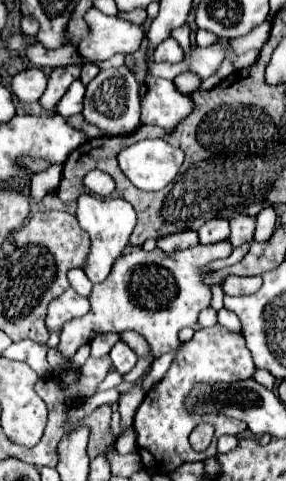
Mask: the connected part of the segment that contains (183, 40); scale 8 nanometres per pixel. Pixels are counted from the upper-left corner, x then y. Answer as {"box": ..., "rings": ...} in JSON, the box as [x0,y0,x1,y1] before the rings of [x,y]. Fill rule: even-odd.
{"box":[172,25,190,53],"rings":[[[184,25],[184,27],[172,31],[172,37],[178,41],[178,45],[182,47],[184,53],[190,51],[190,39],[188,39],[188,35],[190,35],[190,27],[188,27],[188,25]]]}

